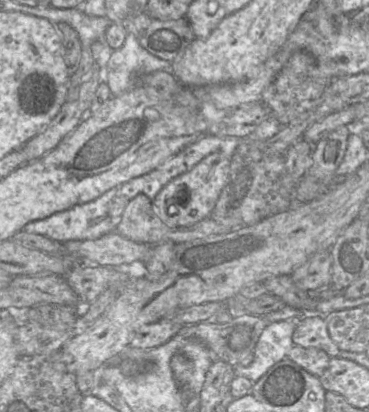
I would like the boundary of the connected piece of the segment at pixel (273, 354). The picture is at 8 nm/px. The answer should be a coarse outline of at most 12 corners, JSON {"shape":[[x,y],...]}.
{"shape":[[291,320],[268,324],[249,366],[235,365],[235,376],[258,381],[287,358],[296,326]]}

